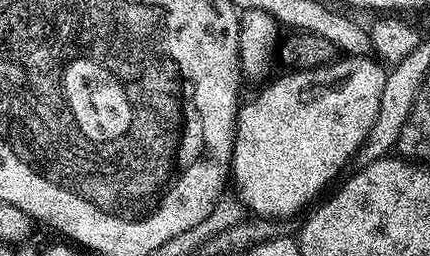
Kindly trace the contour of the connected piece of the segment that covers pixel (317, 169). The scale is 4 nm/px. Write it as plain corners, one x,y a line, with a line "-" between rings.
343,55
332,65
291,71
283,76
287,77
272,80
259,97
248,105
246,102
235,122
235,153
231,156
233,185
239,188
237,193
244,206
250,212
252,209
259,219
289,217
301,210
309,201
316,200
314,197
338,175
339,169
352,162
377,119
387,69
371,55

